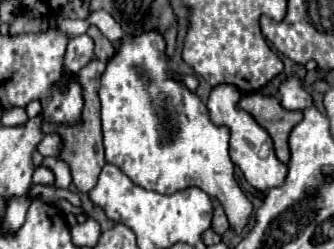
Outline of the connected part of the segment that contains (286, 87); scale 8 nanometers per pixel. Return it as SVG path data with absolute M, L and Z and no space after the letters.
M288 76L280 84L280 98L278 100L286 110L304 110L304 108L312 106L312 96L304 90L298 76Z

